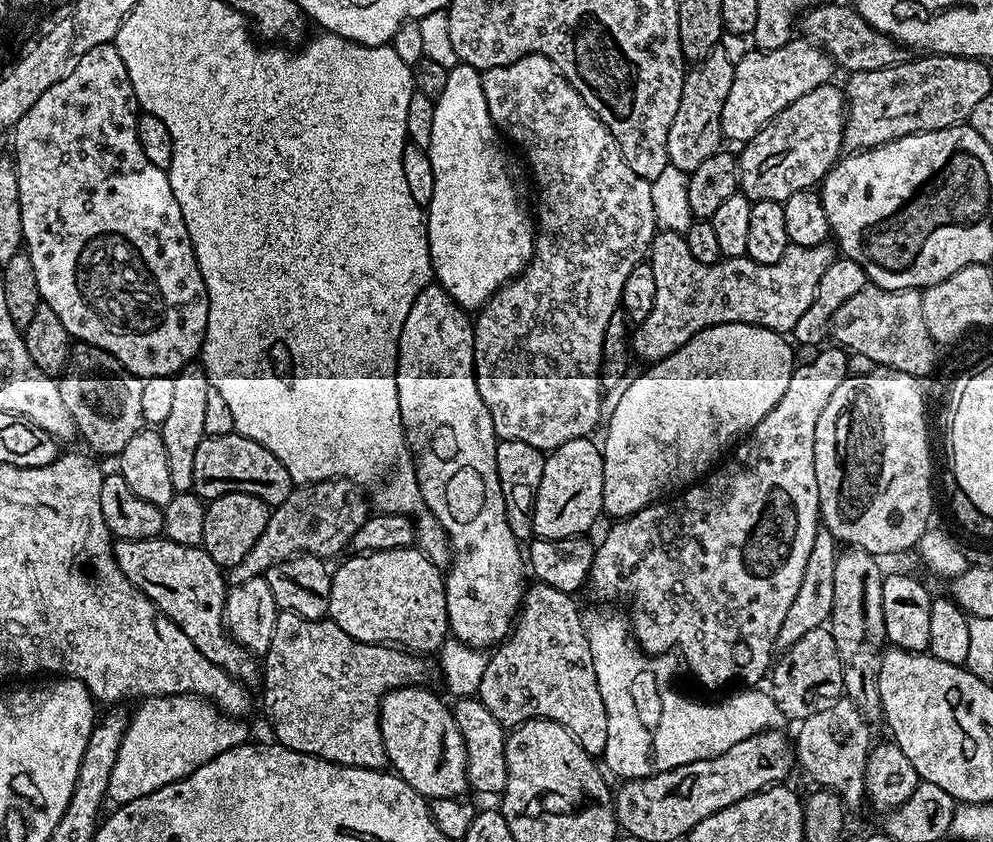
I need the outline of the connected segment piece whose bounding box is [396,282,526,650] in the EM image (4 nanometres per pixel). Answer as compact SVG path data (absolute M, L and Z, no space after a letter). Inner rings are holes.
M433 282L425 286L418 294L414 306L410 306L410 314L406 314L406 322L402 326L402 334L398 342L398 354L396 355L396 385L398 386L398 410L404 427L404 442L407 451L412 457L412 463L416 465L416 488L424 499L423 507L438 518L448 535L448 546L452 550L452 558L444 576L444 593L446 594L446 610L448 611L448 627L451 635L461 644L469 644L471 648L481 650L491 649L499 645L504 637L512 631L512 625L520 611L520 602L524 599L526 591L526 560L522 555L521 541L514 538L510 530L510 524L506 522L506 506L502 498L502 486L498 482L498 466L496 465L496 446L498 437L494 430L494 422L490 418L490 410L486 410L486 402L482 402L482 396L478 394L476 371L474 370L474 334L472 333L474 320L471 315L460 305L455 304L448 297L445 288Z

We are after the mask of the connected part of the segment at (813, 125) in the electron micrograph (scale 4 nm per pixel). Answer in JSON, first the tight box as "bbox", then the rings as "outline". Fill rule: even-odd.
{"bbox":[738,82,846,200],"outline":[[[829,82],[802,94],[738,152],[738,188],[749,200],[779,200],[815,189],[841,159],[846,96]]]}

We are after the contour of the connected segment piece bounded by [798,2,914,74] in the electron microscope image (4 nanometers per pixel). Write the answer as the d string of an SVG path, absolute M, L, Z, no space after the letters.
M821 2L817 8L809 8L803 13L798 24L799 31L800 28L804 31L801 32L803 39L817 44L831 58L837 69L845 68L845 73L848 74L882 70L886 66L894 66L913 59L913 49L906 48L898 41L882 34L874 26L870 26L870 22L866 22L866 18L862 18L862 14L858 14L855 8L844 4Z

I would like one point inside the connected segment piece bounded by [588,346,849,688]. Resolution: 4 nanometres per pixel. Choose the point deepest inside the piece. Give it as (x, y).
(712, 572)

